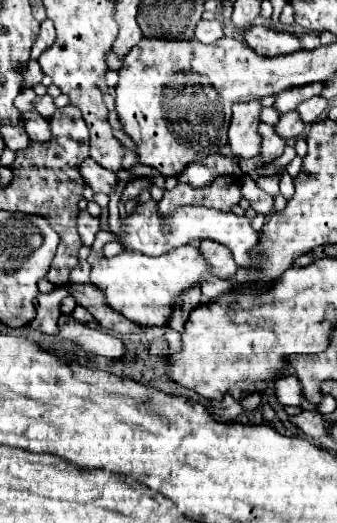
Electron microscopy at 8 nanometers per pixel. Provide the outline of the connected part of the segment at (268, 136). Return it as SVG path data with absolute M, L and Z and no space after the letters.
M261 123L261 125L259 125L259 133L261 133L261 137L263 137L263 141L261 141L261 157L263 157L265 161L277 159L277 157L283 153L283 149L285 149L285 145L287 145L287 139L279 137L279 135L275 133L275 127L273 127L273 125L267 125L267 123Z

